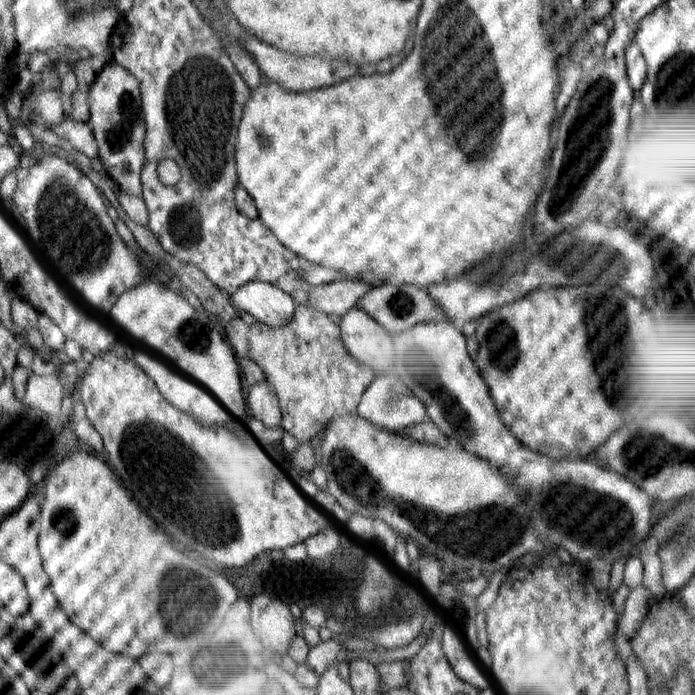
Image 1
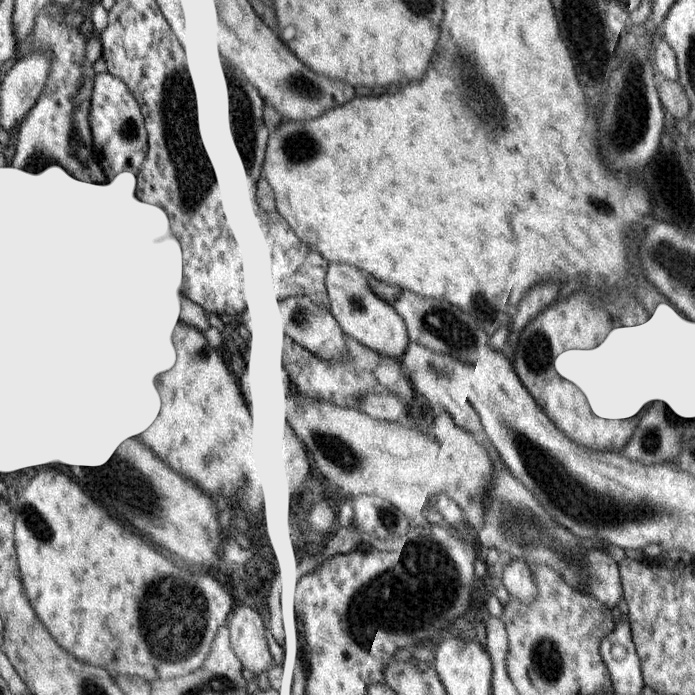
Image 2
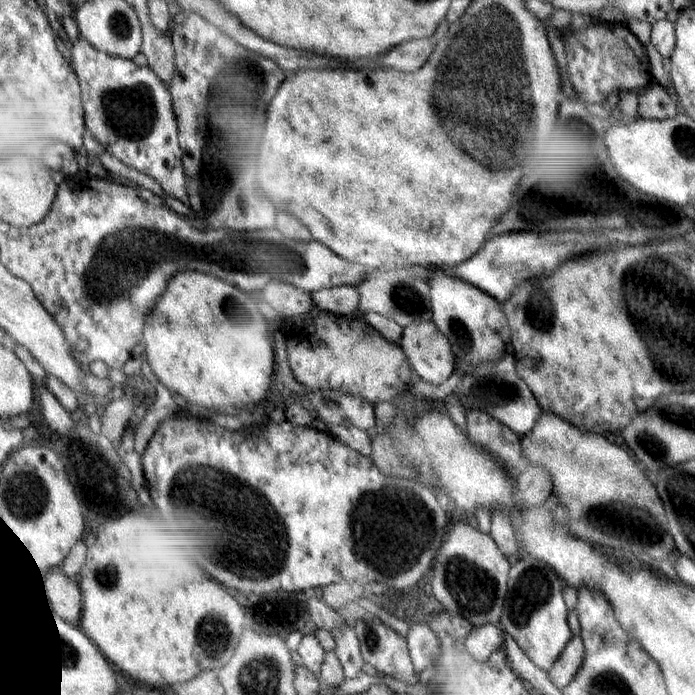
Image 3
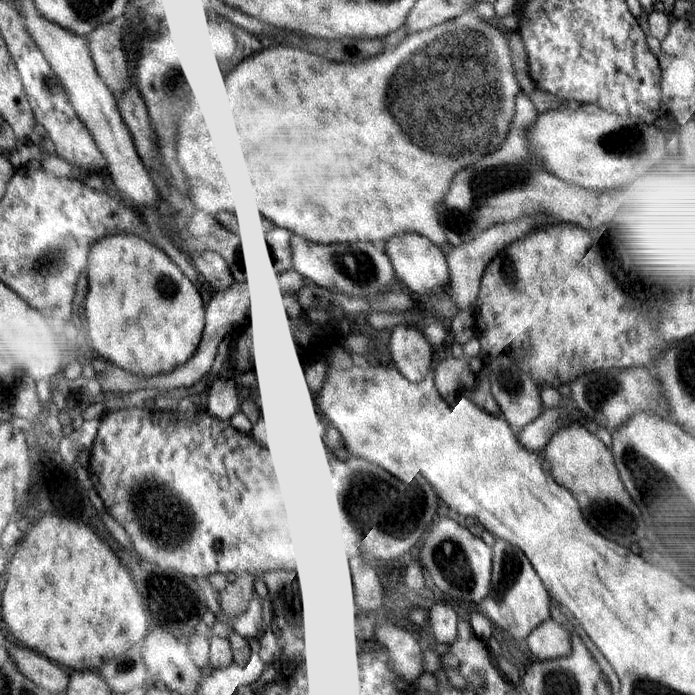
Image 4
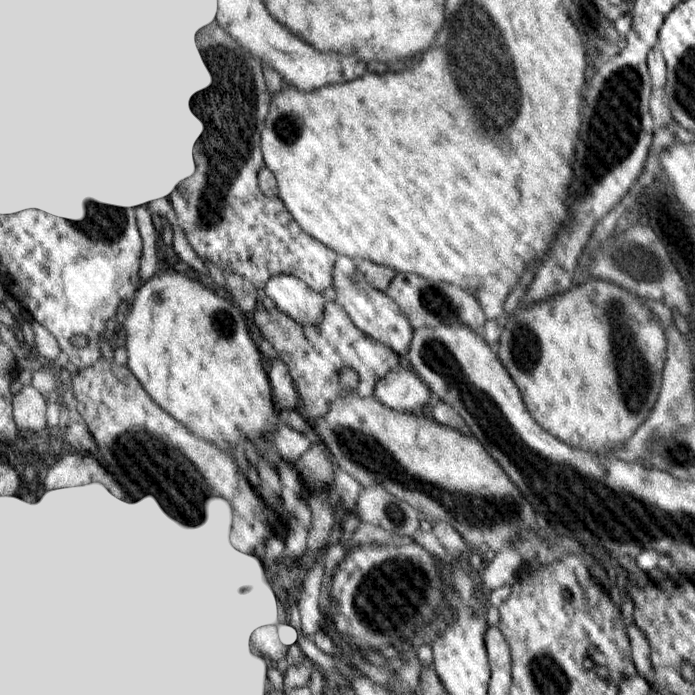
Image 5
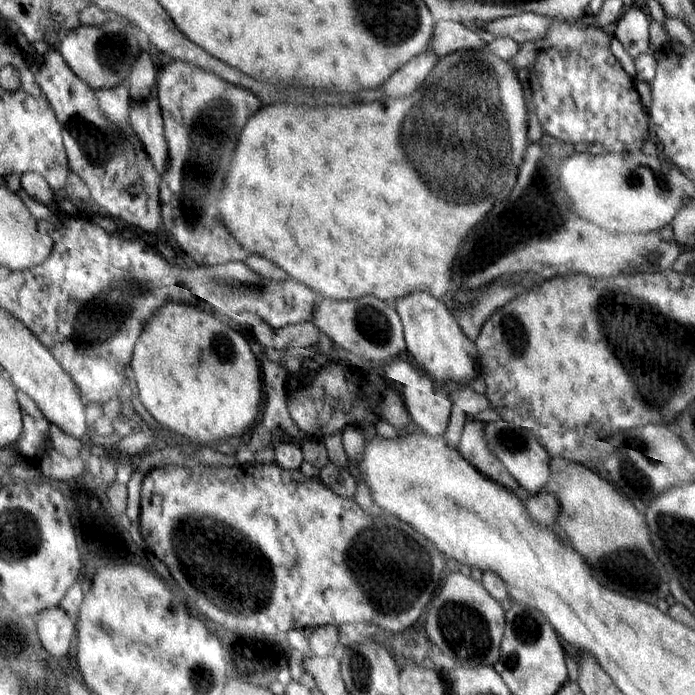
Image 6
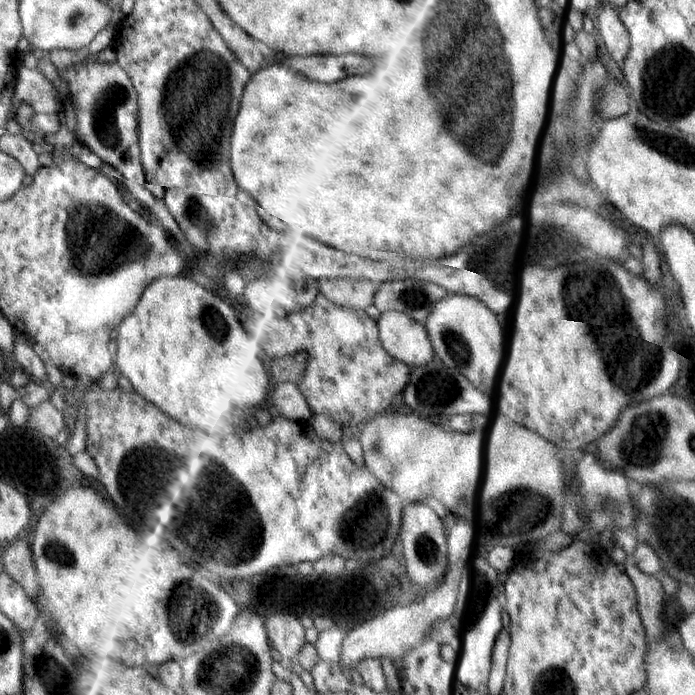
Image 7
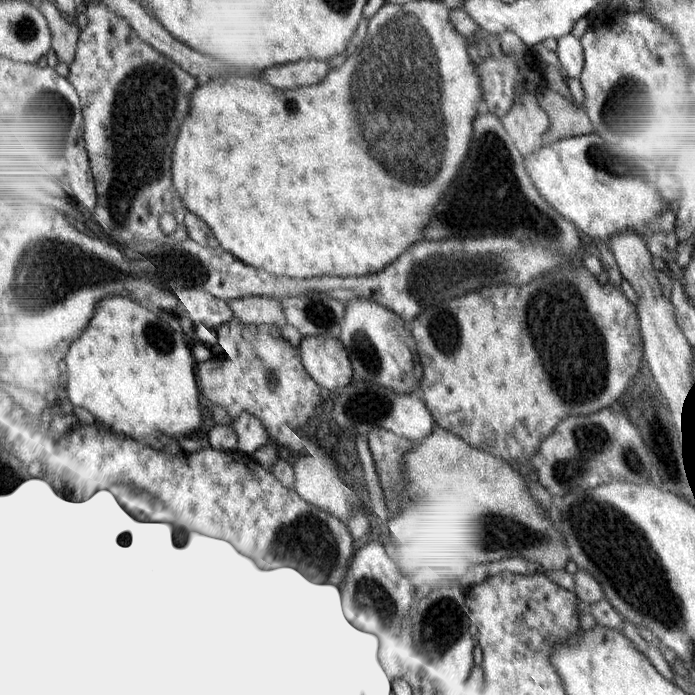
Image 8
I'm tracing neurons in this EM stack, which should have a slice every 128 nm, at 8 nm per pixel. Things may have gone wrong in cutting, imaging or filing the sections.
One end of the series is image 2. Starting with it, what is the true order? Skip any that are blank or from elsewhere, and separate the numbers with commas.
2, 5, 1, 7, 8, 3, 6, 4

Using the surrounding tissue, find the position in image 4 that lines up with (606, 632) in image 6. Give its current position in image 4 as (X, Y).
(578, 571)

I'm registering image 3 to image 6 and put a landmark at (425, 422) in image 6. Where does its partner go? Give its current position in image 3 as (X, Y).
(431, 381)

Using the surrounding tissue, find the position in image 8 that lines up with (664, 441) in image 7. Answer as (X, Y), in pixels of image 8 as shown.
(606, 458)

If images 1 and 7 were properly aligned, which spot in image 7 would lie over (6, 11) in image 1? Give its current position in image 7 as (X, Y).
(3, 9)

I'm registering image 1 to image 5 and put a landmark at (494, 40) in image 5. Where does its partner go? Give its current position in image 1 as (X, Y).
(476, 48)

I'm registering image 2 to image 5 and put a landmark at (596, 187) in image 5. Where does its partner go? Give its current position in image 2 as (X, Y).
(604, 175)

